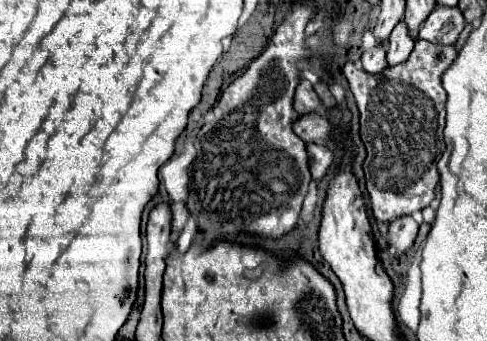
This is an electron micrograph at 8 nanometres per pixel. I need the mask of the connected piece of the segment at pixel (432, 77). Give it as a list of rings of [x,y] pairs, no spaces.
[[[417,40],[407,62],[391,66],[385,74],[365,74],[353,62],[347,62],[343,74],[349,80],[357,108],[361,112],[361,140],[367,156],[363,162],[369,208],[379,222],[393,222],[415,210],[427,208],[435,198],[439,182],[437,160],[445,152],[445,100],[441,76],[457,58],[453,46],[433,46]]]

